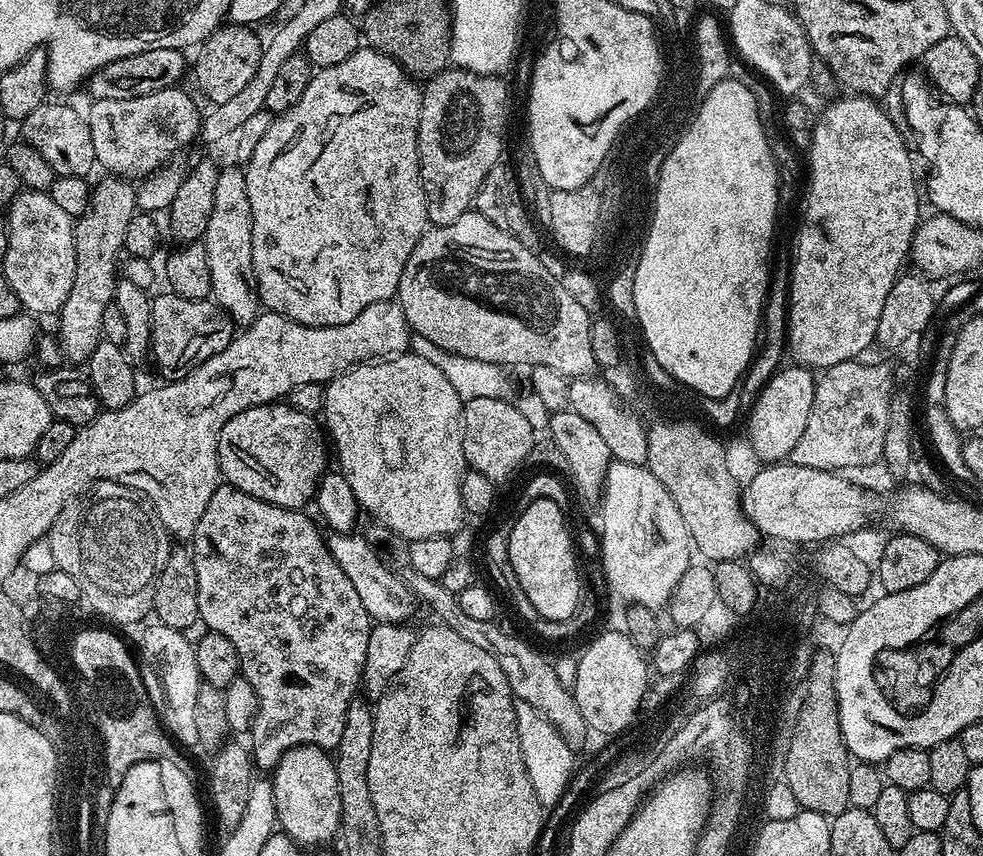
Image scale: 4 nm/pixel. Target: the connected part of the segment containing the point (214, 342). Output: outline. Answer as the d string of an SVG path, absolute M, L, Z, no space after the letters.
M164 290L160 297L157 298L156 296L152 300L152 318L153 330L150 360L156 363L157 370L164 375L163 379L168 382L181 380L183 376L190 375L198 366L202 366L202 362L206 362L206 358L214 358L214 354L226 350L226 346L234 335L232 319L211 298L207 300L191 300L190 298L182 298L170 290Z

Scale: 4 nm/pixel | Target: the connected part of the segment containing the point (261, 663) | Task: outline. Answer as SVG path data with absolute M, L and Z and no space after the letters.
M224 482L214 490L214 494L210 494L210 502L206 502L206 511L202 514L202 518L198 518L198 526L190 541L192 561L198 574L198 610L200 620L205 624L203 627L209 632L222 634L222 638L230 638L234 650L238 650L240 675L250 682L250 686L257 694L257 712L250 729L250 737L252 736L250 753L257 769L275 768L276 763L280 761L280 756L286 754L286 750L303 744L334 750L338 742L342 742L342 730L346 727L346 710L350 702L357 699L358 689L364 679L366 646L370 642L370 630L374 621L369 616L366 606L362 606L362 598L358 598L354 586L350 586L350 578L342 574L342 566L338 566L338 562L334 560L334 554L330 554L325 533L320 533L321 525L315 519L312 521L306 513L307 511L304 510L274 506Z

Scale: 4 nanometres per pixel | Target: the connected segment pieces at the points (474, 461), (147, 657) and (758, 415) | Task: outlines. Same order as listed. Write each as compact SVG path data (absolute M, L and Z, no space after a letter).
M474 398L463 401L462 431L464 434L464 462L471 471L486 474L486 478L503 482L521 463L527 461L534 433L526 414L508 398Z
M159 622L152 625L140 636L140 652L144 655L143 663L156 671L160 679L160 688L164 691L164 708L162 704L162 723L170 733L177 745L200 744L198 725L196 724L196 707L198 703L198 690L202 683L202 677L198 670L198 658L196 657L196 645L179 628L171 628Z
M803 366L781 367L761 389L748 416L748 440L760 462L784 462L806 429L817 377Z

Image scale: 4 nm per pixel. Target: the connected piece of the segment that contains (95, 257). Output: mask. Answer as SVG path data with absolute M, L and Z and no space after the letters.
M111 174L101 177L91 189L88 211L74 224L74 286L70 286L70 295L58 313L59 347L63 352L63 359L73 365L83 365L88 361L102 339L102 314L106 306L114 303L118 269L121 267L124 252L126 225L138 212L137 185L131 179Z

